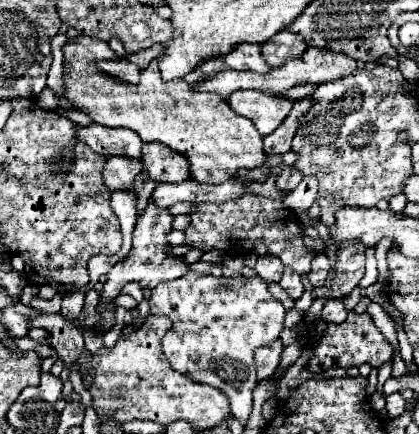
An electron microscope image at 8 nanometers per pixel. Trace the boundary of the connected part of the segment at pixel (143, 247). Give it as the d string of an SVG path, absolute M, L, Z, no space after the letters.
M148 204L146 212L142 216L138 216L136 228L134 228L134 242L132 242L132 250L128 254L128 260L118 262L110 272L108 272L108 280L100 292L100 304L98 304L98 314L100 314L100 322L92 328L98 334L108 332L114 326L114 300L116 296L120 296L124 284L128 282L140 282L140 286L148 286L154 288L156 284L180 278L188 272L188 266L184 264L182 258L174 258L170 254L166 254L168 248L168 232L172 230L172 220L174 216L168 210L162 208L154 208L154 204Z

